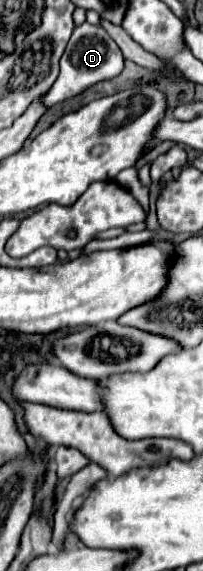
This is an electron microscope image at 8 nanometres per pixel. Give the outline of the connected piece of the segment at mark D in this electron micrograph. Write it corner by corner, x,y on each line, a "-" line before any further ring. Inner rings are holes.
88,22
76,26
72,32
72,38
70,38
70,42
60,58
60,76
54,82
54,86
42,96
42,104
46,108
52,108
54,104
84,92
88,86
100,82
100,80
114,78
116,74
122,72
122,68
124,68
122,62
124,60
122,60
120,48
116,46
116,42
108,36
108,32
102,26
94,26

